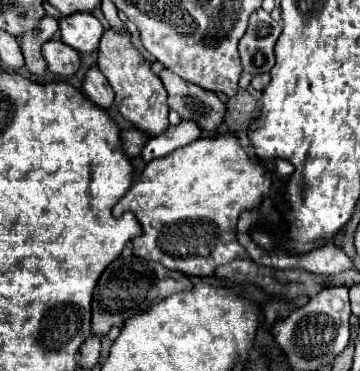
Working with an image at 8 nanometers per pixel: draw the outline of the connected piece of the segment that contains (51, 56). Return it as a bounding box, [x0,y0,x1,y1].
[42,40,80,76]

